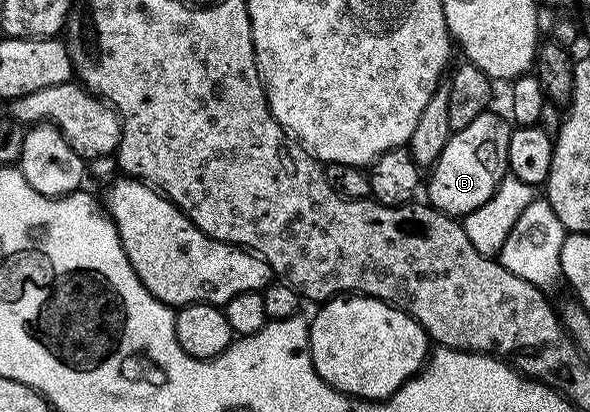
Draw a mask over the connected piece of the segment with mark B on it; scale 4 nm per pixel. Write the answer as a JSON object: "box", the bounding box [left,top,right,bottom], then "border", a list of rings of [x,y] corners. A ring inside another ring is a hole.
{"box":[427,111,511,219],"border":[[[486,111],[479,115],[479,119],[467,123],[467,127],[454,131],[447,147],[443,147],[439,159],[431,166],[433,174],[427,177],[428,204],[448,213],[450,217],[464,219],[477,207],[482,207],[483,203],[491,199],[507,174],[507,143],[511,125],[508,120],[505,122],[499,114],[493,112]]]}

